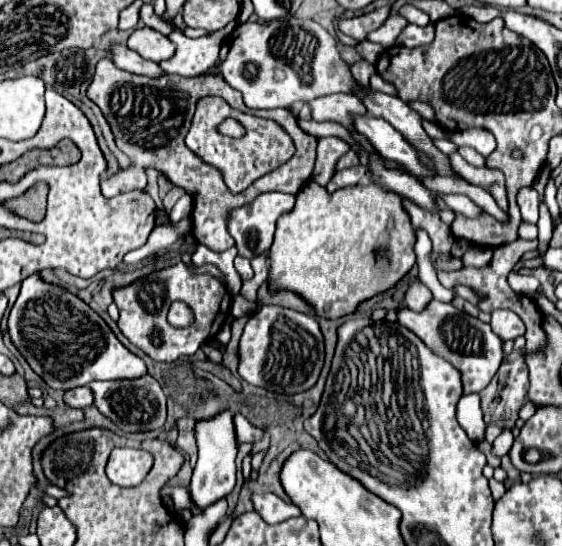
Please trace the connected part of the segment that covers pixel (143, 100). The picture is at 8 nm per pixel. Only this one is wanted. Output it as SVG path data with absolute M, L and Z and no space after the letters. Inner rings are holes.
M102 59L96 65L94 81L88 87L88 97L94 101L100 111L104 113L112 133L116 147L126 153L132 161L130 169L120 171L112 175L110 179L102 179L102 195L104 197L116 197L120 193L128 193L134 189L146 187L146 169L158 169L162 171L170 183L184 187L186 193L194 201L192 209L192 235L200 243L204 243L212 251L226 251L234 245L234 239L226 233L226 213L238 205L246 205L254 201L260 193L268 191L280 191L280 193L292 193L296 195L308 181L314 169L316 161L316 139L308 133L304 133L296 119L286 109L248 109L244 105L242 93L226 85L222 75L200 75L200 77L174 77L166 75L160 79L150 77L138 77L134 73L126 73L124 69L118 69L110 59ZM218 95L224 101L228 101L234 109L246 111L256 117L266 117L276 121L294 141L296 153L294 157L282 165L282 169L276 169L274 173L268 173L266 177L258 179L250 189L242 193L232 193L220 173L214 167L208 167L202 163L186 145L184 145L184 123L188 123L188 101L200 101L202 97Z

